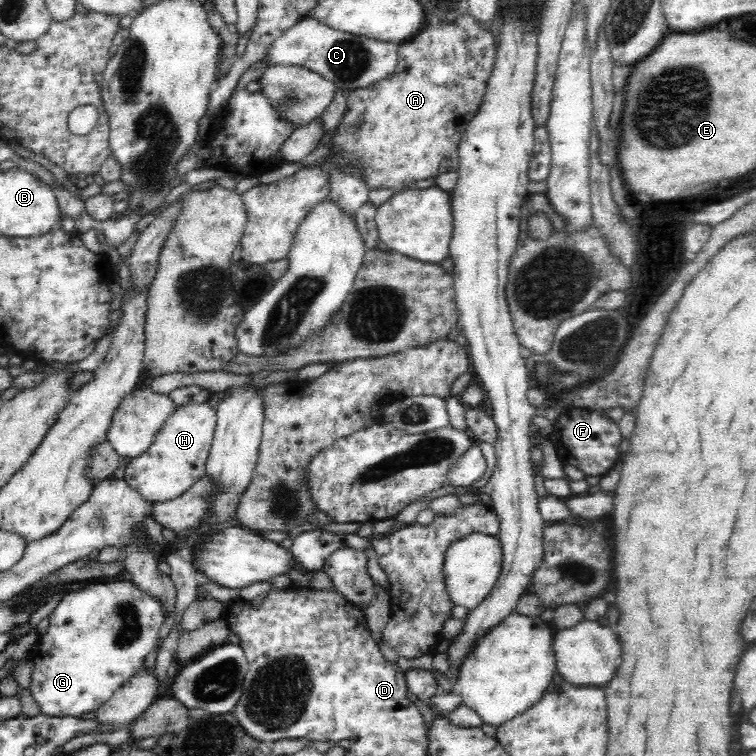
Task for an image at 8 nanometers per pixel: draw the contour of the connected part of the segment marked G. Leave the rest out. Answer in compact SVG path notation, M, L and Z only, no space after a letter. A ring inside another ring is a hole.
M124 576L97 582L90 582L88 588L84 590L76 590L76 592L65 593L57 608L50 614L50 626L48 633L40 636L37 641L35 650L32 650L32 674L31 683L29 686L30 692L40 707L40 713L48 717L73 717L79 718L82 714L95 712L101 708L105 703L108 703L111 696L128 680L140 667L144 666L144 658L148 655L157 644L158 633L160 626L164 624L167 619L167 610L163 608L163 602L156 600L156 597L151 594L145 594L136 584L126 580Z

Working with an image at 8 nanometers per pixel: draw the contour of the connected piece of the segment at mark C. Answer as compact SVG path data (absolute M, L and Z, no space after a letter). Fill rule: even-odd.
M306 18L274 40L261 62L268 66L284 64L309 68L332 81L337 88L350 92L368 88L369 84L391 75L396 70L398 49L396 43L340 32L315 19Z

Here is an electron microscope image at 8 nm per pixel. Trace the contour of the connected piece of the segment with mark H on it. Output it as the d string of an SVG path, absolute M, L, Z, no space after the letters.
M207 401L177 406L153 436L152 444L127 464L124 479L149 503L174 500L206 476L206 464L217 425L217 409Z

